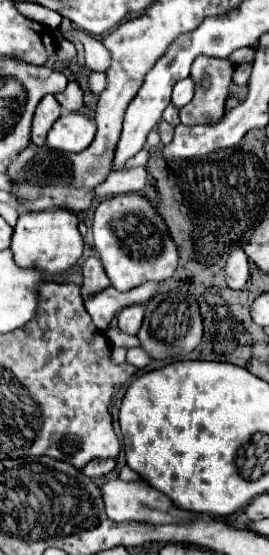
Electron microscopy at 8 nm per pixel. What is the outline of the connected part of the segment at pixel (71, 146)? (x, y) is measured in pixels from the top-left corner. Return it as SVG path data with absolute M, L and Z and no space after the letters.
M82 112L60 116L48 132L48 146L62 152L82 152L90 146L96 124Z

